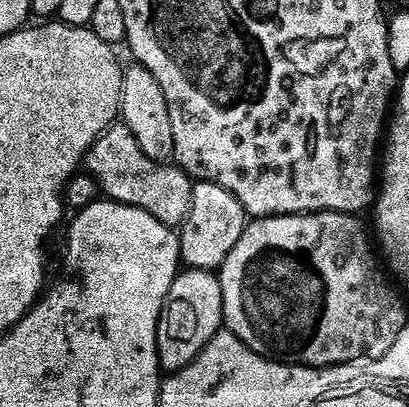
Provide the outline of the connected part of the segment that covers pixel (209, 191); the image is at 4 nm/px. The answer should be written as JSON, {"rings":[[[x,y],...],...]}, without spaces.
{"rings":[[[195,181],[191,187],[191,210],[178,234],[182,264],[187,269],[222,269],[225,259],[229,259],[229,251],[237,247],[237,239],[241,239],[248,220],[245,207],[241,207],[237,195],[225,191],[225,187],[217,187],[217,183]]]}

